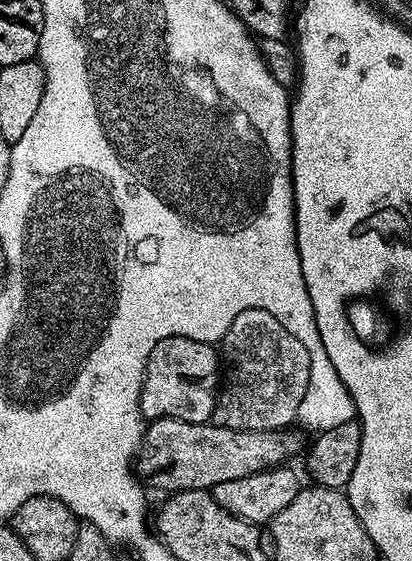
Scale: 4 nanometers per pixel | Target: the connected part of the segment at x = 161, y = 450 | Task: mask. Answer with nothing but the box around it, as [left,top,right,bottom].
[134,419,299,493]

